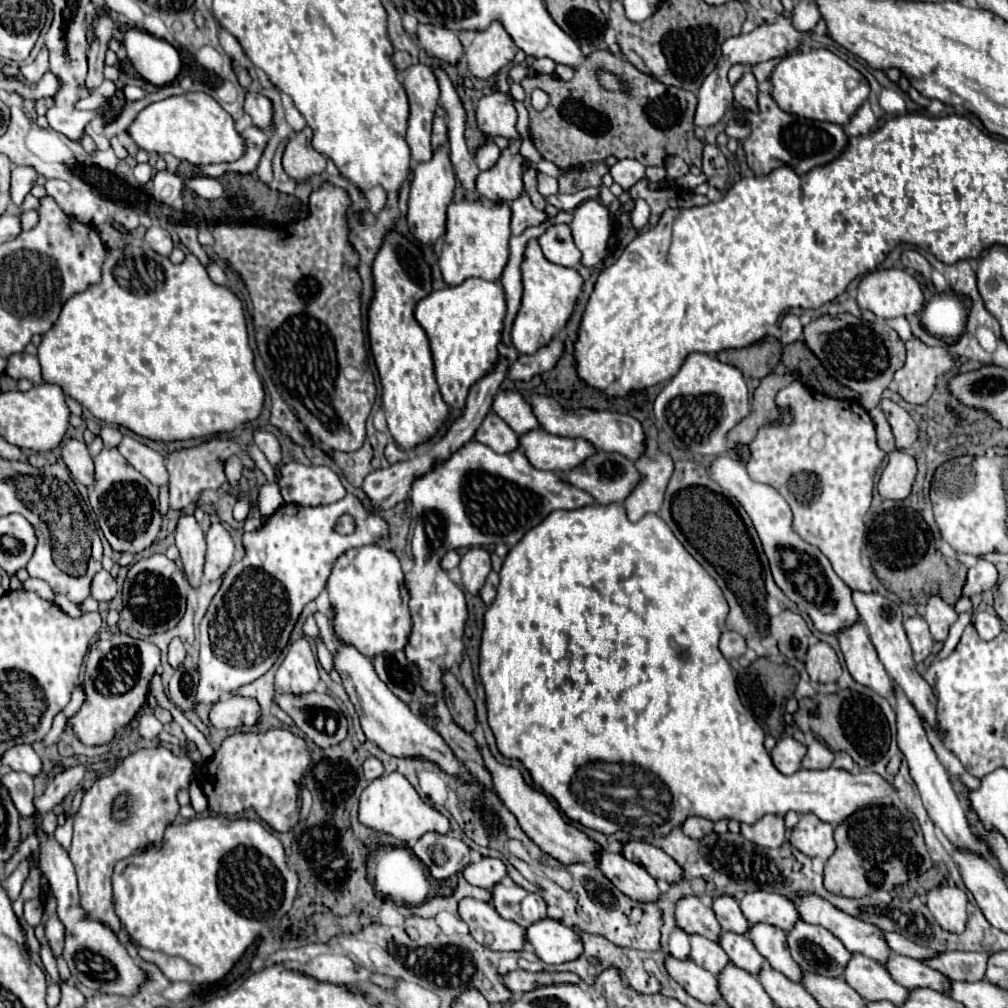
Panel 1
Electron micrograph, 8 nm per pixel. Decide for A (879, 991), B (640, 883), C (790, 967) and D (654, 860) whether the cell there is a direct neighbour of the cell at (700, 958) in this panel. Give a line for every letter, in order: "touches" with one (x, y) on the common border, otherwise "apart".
A: apart
B: apart
C: apart
D: apart

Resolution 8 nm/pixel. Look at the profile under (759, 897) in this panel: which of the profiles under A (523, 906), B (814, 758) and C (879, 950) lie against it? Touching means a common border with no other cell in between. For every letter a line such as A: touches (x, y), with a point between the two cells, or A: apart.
A: apart
B: apart
C: touches (796, 909)

